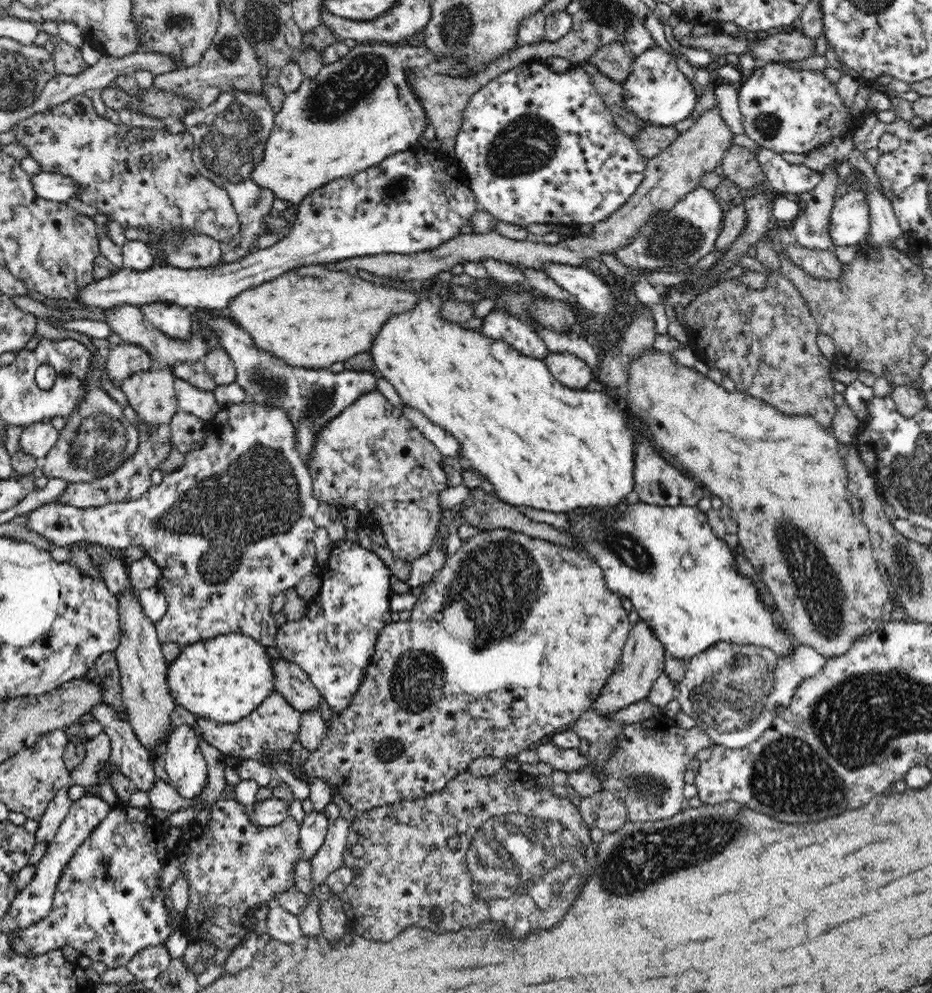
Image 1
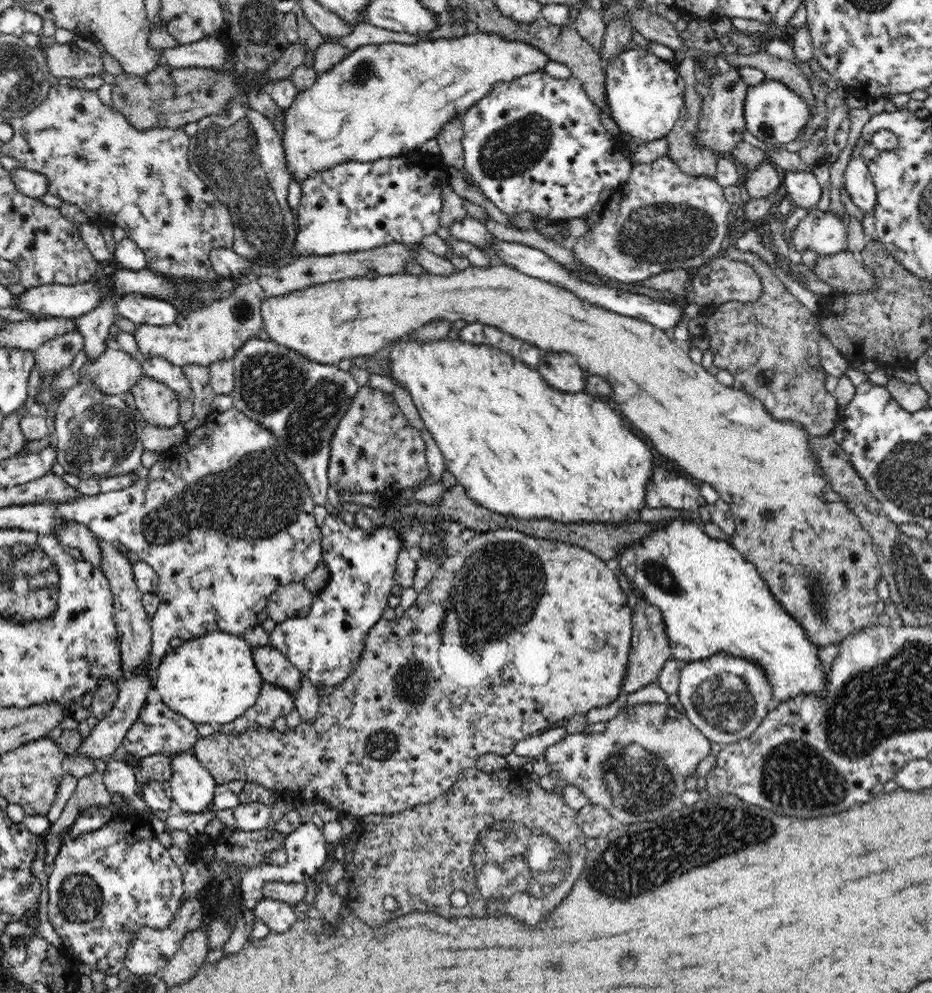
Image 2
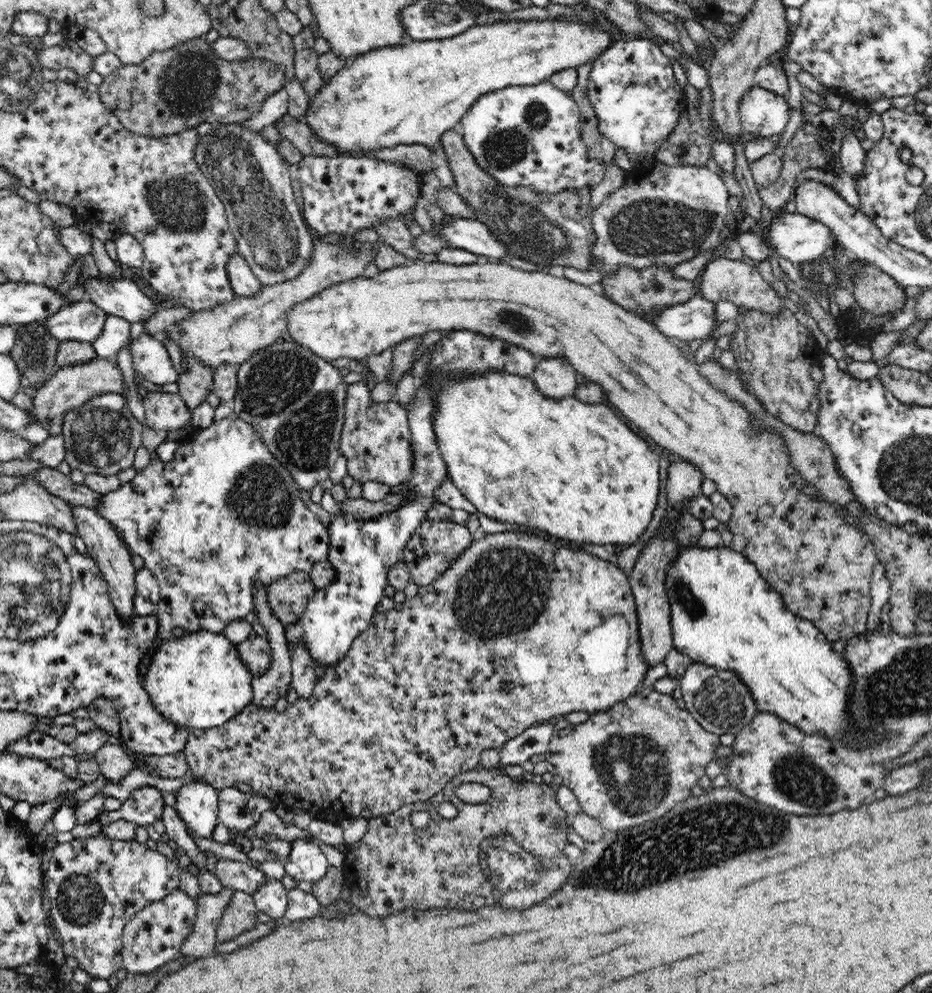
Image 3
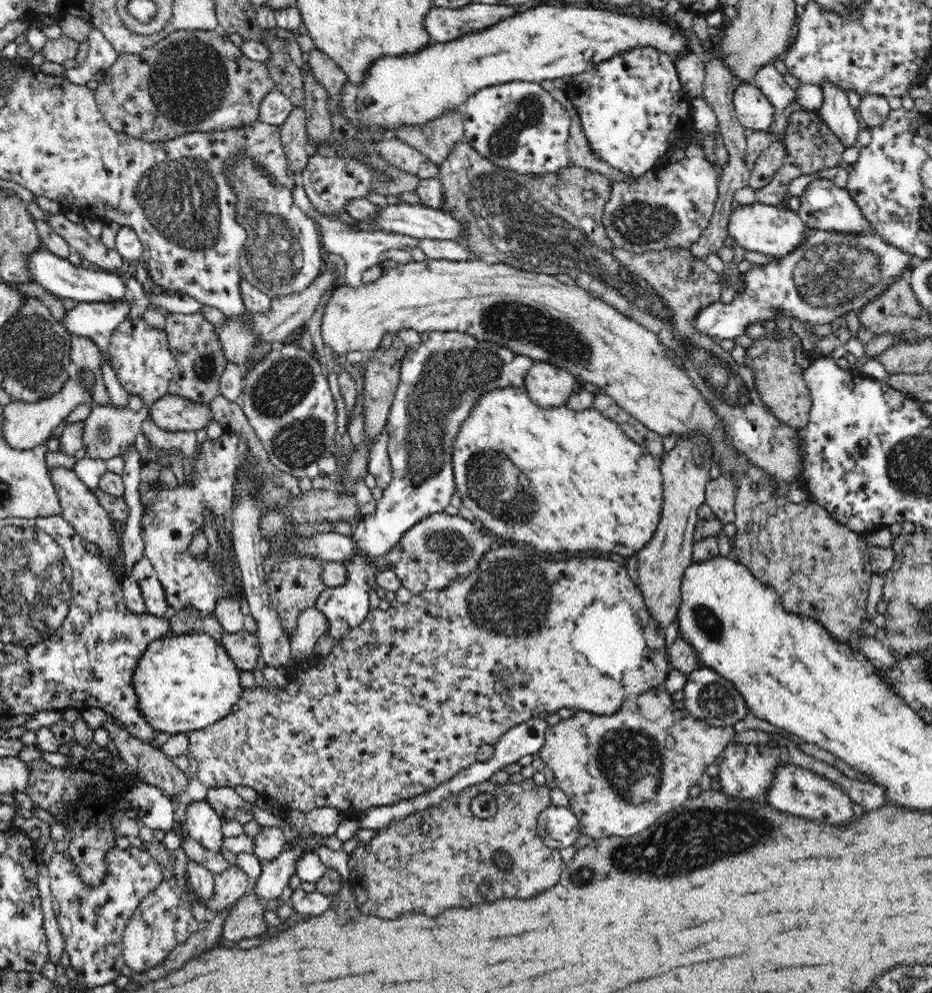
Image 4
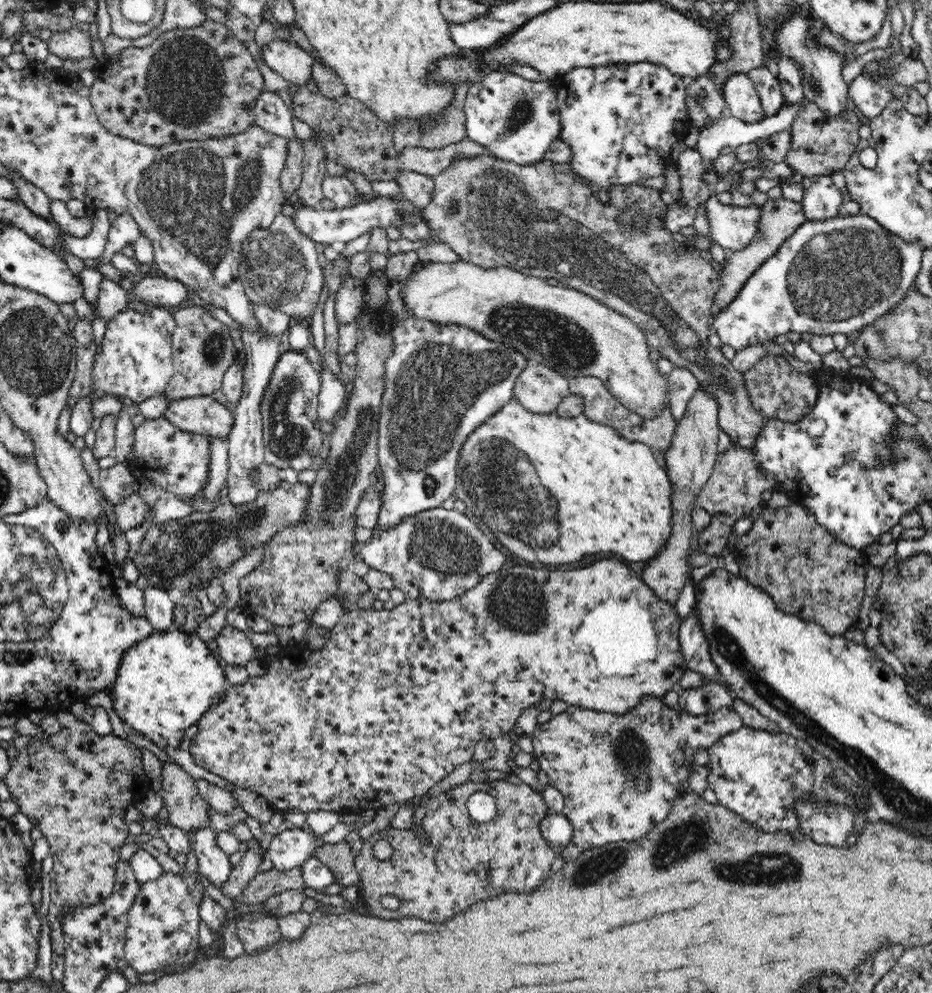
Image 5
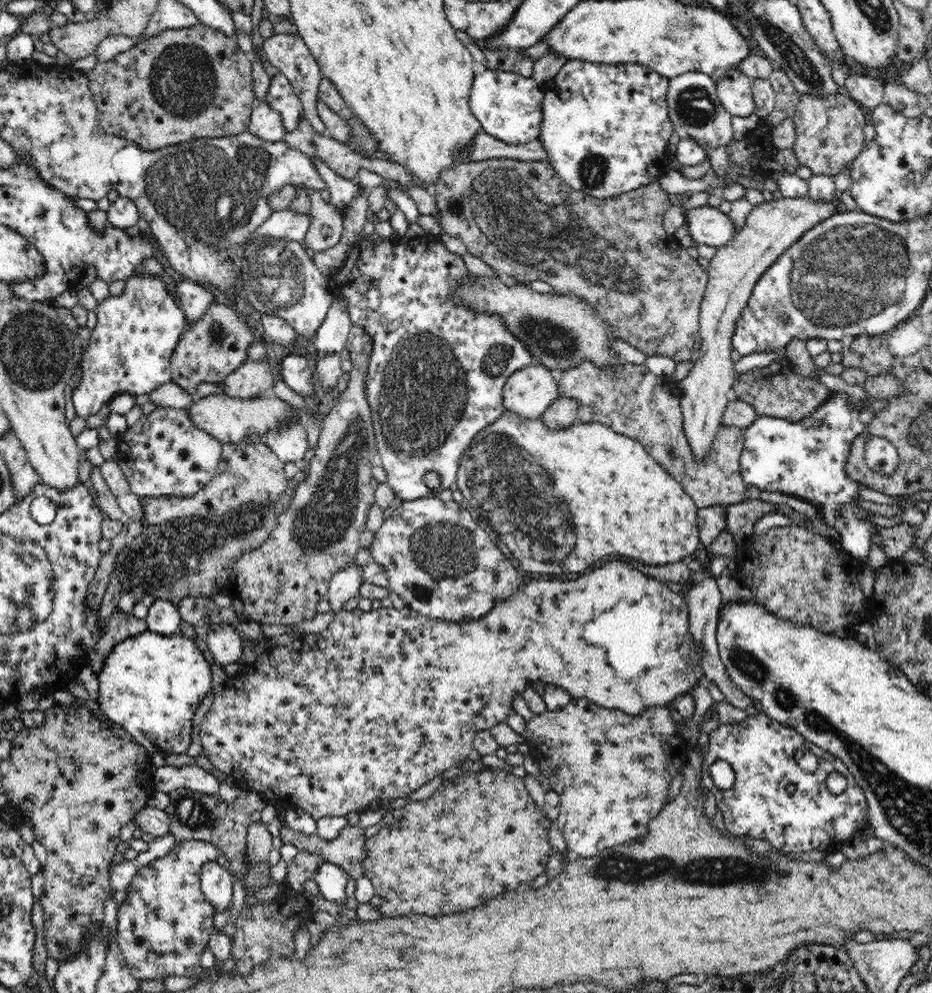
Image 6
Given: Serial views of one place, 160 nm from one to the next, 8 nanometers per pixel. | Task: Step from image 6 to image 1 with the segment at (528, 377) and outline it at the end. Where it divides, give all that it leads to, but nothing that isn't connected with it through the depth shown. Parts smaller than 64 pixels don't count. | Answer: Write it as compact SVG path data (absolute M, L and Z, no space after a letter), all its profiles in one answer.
M548 352L544 361L552 376L564 386L586 389L595 385L594 371L575 354Z

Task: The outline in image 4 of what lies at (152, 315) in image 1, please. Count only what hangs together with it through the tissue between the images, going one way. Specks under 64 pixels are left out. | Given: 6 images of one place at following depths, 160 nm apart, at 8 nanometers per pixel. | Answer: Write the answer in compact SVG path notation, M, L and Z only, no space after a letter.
M46 248L34 250L28 254L26 267L32 275L33 282L40 284L54 296L64 299L74 299L77 303L84 302L116 302L126 298L127 286L122 280L122 273L93 271L72 265L68 259L58 257Z

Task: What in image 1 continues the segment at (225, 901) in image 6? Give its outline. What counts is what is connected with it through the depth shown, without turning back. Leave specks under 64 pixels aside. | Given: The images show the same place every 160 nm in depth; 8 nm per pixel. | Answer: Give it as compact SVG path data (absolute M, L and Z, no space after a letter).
M179 724L173 725L169 738L164 744L161 757L162 766L168 774L169 783L184 798L196 800L203 792L207 783L208 766L205 757L200 750L198 735L190 725Z

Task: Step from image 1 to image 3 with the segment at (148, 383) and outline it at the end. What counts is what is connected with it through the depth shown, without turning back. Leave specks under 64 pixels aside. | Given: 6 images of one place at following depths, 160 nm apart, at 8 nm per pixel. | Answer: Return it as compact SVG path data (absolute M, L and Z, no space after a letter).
M148 391L141 401L145 408L145 425L159 430L190 427L192 410L178 393Z

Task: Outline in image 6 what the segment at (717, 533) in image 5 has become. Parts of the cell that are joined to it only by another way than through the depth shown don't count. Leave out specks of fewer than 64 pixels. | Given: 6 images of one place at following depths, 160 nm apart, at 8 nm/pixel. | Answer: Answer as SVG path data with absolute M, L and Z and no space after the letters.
M760 499L730 505L726 510L726 529L736 542L746 542L752 536L753 527L766 514L780 513L781 506L768 504Z

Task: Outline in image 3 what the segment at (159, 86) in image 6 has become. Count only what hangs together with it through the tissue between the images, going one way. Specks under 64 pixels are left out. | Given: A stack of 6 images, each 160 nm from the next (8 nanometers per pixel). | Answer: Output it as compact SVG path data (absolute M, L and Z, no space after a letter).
M200 37L179 43L166 51L154 52L140 63L138 65L122 64L109 76L104 77L103 82L98 86L98 93L106 108L118 117L126 130L151 138L172 136L172 134L195 128L201 122L242 123L246 119L253 118L261 109L267 96L283 89L288 82L285 73L271 61L250 56L244 60L228 62L214 55L212 44Z

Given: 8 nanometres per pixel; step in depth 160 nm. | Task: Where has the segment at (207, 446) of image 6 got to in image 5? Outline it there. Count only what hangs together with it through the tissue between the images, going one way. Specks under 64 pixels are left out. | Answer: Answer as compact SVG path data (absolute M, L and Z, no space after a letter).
M163 416L146 419L134 430L134 458L131 472L140 479L148 479L180 500L196 497L208 482L208 464L211 464L209 439L205 435L176 428Z

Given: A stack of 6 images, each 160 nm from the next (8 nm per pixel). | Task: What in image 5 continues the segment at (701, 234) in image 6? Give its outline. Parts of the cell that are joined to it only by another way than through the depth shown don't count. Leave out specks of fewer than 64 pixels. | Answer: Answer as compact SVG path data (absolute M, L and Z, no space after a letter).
M712 193L706 201L711 240L720 244L728 253L748 246L758 234L760 207L723 205L717 194Z

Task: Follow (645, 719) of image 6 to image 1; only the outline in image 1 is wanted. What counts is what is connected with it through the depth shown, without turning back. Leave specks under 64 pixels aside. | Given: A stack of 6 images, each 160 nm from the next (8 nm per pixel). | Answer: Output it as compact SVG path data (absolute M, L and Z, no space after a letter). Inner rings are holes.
M663 713L643 722L626 724L624 738L620 738L616 743L618 743L618 748L612 752L610 761L602 766L602 774L598 772L598 777L602 781L602 788L608 789L616 795L616 799L624 802L628 809L628 818L634 822L666 820L682 811L684 772L688 769L688 763L696 758L699 750L716 744L700 727L682 729L676 725L674 718L667 717ZM548 740L533 748L538 754L540 762L552 766L555 770L563 770L566 773L576 772L588 764L586 754L582 756L578 748L562 748Z

